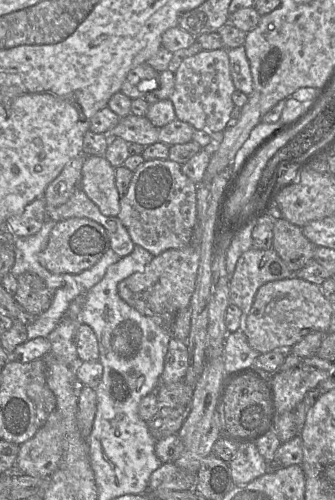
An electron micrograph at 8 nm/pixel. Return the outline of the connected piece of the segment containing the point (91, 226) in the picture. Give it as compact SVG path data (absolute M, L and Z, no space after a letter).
M69 218L52 228L45 249L39 254L40 264L53 274L78 274L92 267L110 248L106 229L88 218Z

